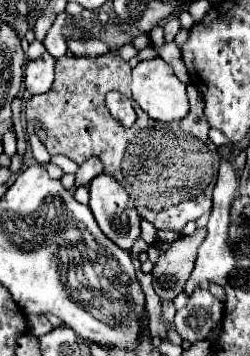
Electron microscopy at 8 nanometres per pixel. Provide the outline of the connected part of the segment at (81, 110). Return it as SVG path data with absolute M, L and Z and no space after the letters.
M111 50L103 56L61 56L55 66L55 82L53 88L47 94L33 96L25 102L25 116L27 122L37 122L35 134L45 144L49 154L63 154L71 158L77 164L87 162L91 156L97 156L105 172L113 178L117 178L123 188L133 198L135 208L139 210L141 218L149 220L157 230L177 230L181 232L183 226L191 220L197 220L203 214L209 214L213 208L211 194L213 194L213 182L217 180L217 166L219 166L219 150L209 140L209 122L203 114L205 102L201 98L201 92L191 86L191 112L181 122L157 122L151 120L139 106L133 102L133 108L137 112L137 120L131 128L123 128L113 116L109 114L105 106L105 94L111 90L117 90L125 96L131 96L129 90L131 84L131 66L127 60L123 60L117 50Z

